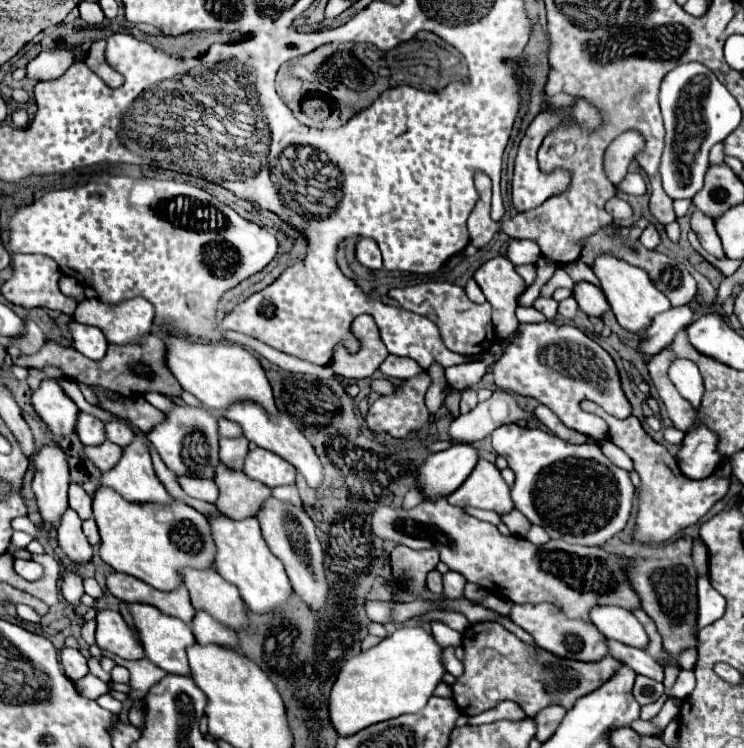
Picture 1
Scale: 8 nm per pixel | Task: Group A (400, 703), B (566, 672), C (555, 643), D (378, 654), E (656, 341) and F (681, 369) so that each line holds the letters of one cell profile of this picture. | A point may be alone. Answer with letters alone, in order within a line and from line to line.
A D
B
C
E
F

